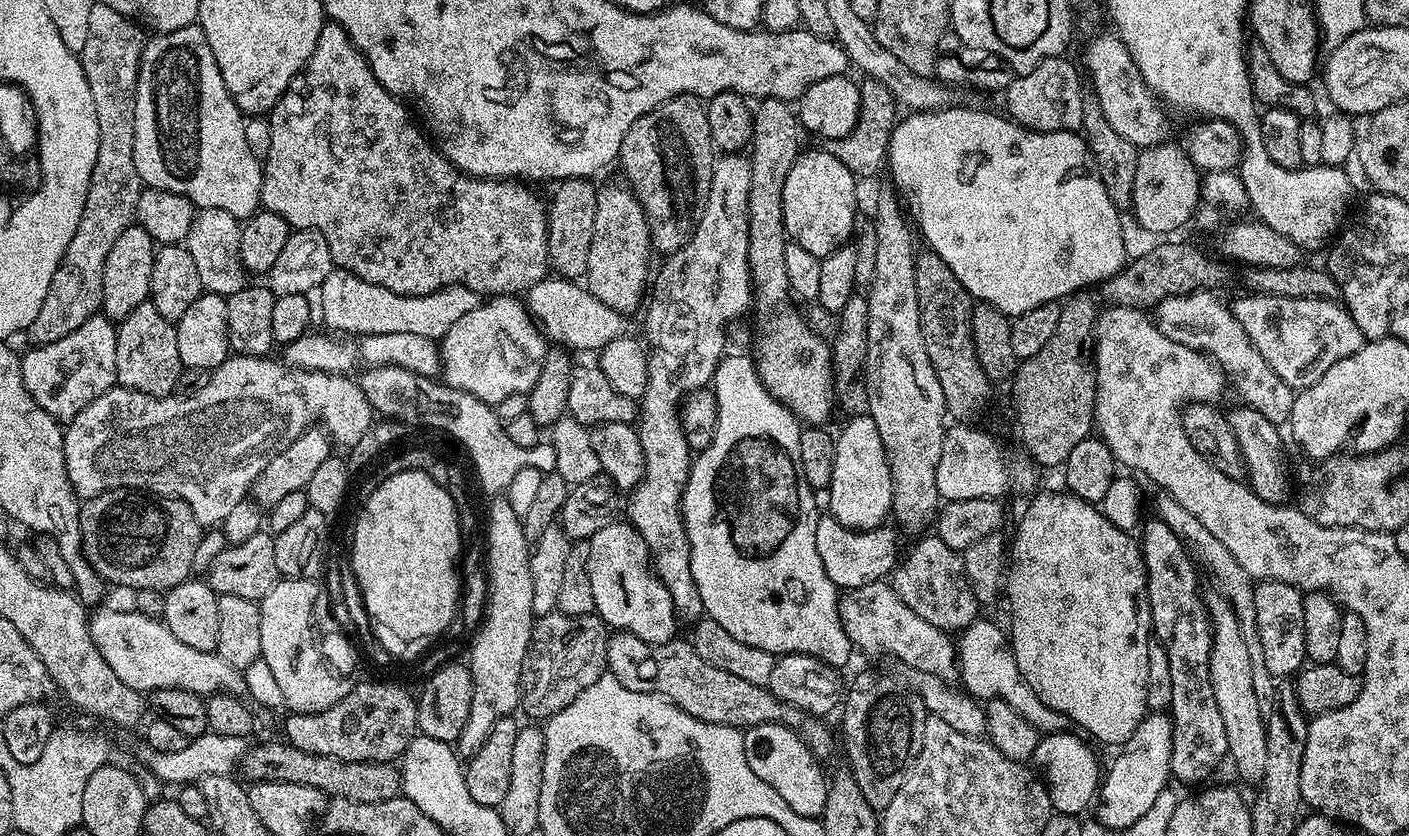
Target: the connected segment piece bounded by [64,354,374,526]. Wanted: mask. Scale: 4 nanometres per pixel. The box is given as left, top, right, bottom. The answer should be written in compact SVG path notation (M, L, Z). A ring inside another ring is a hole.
M229 355L228 359L221 362L212 372L210 382L206 382L206 386L202 386L202 390L198 390L198 394L194 394L193 396L173 394L157 398L150 394L142 394L129 388L117 386L110 389L106 394L94 398L94 402L87 404L73 420L67 421L64 428L66 474L70 478L72 488L76 491L77 496L80 497L81 501L93 500L98 494L112 492L116 488L139 490L145 494L154 496L169 496L175 500L186 502L186 506L190 506L194 518L198 518L200 525L216 526L223 522L226 514L230 514L233 506L238 506L238 502L246 499L252 483L258 478L258 474L262 474L262 470L266 470L266 462L270 462L270 458L274 458L274 454L286 450L286 446L290 446L290 442L294 442L294 438L301 436L307 428L321 424L324 431L328 433L329 437L337 445L345 444L345 446L356 444L372 428L374 424L372 403L369 402L359 383L351 375L293 368L292 365L285 364L279 359L276 359L277 361L272 359L268 356Z

